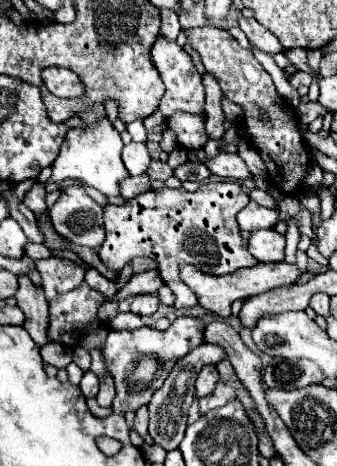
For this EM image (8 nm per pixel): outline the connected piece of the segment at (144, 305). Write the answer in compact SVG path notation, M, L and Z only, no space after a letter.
M136 295L132 301L132 313L136 315L152 315L158 309L158 297L156 295Z

